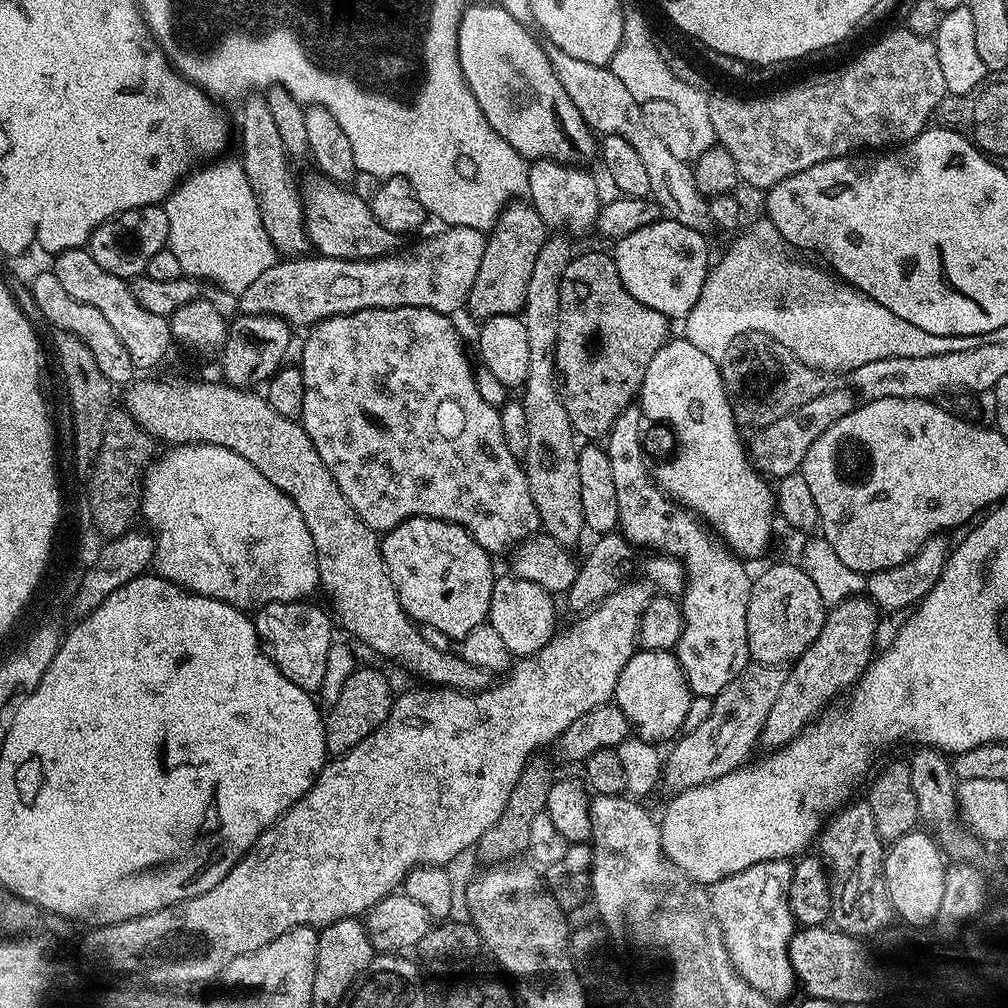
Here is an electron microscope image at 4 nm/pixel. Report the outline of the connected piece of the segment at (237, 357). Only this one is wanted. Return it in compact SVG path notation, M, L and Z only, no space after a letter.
M240 314L237 317L236 321L228 324L227 340L219 353L220 364L224 367L223 379L234 388L252 390L267 385L272 375L280 371L287 358L287 347L294 335L294 328L279 316Z

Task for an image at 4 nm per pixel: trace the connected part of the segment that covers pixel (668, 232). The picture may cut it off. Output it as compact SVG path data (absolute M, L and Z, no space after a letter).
M655 220L650 226L642 226L642 230L634 230L634 234L615 241L618 278L622 278L622 286L626 286L642 306L650 306L650 310L658 310L658 314L669 318L687 318L708 277L708 239L705 233L690 230L690 226L682 226L677 220Z

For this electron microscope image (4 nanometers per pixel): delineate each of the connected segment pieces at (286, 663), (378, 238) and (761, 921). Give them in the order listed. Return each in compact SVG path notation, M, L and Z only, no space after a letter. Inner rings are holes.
M299 600L270 602L255 613L254 623L257 633L266 637L272 660L281 674L290 678L294 686L316 694L322 686L322 678L326 678L326 658L334 642L334 636L332 636L334 622L327 611L324 613L316 605L308 603L312 602ZM266 635L268 635L268 640Z
M317 178L308 184L308 192L303 197L305 230L308 233L308 243L319 255L338 258L339 260L376 260L397 251L398 236L378 224L372 213L372 205L367 199L355 196L348 186L341 186L327 178Z
M763 860L754 866L746 866L738 874L730 874L711 885L712 917L718 922L722 930L722 938L726 942L726 950L730 954L730 962L734 970L758 994L766 998L783 1002L792 996L792 991L797 991L798 981L794 974L794 966L790 966L790 954L788 947L792 941L792 935L798 931L798 923L792 916L788 891L794 864L792 860Z

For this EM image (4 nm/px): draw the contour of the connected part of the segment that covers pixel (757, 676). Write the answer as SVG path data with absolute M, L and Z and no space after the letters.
M748 663L742 674L738 674L738 678L734 678L726 690L715 696L710 718L695 732L681 735L667 749L669 752L666 752L664 762L663 787L668 787L669 793L679 794L688 788L709 784L741 767L753 755L752 747L757 747L766 726L766 718L787 677L788 673L783 667Z

